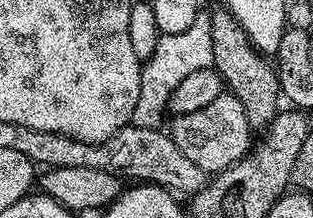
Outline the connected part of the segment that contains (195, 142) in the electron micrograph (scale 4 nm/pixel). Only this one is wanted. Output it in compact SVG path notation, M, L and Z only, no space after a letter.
M231 93L219 94L215 101L211 101L211 105L195 113L178 115L172 122L171 134L175 145L179 145L179 150L206 173L225 171L250 154L251 128L243 113L243 105L239 105L239 101Z

